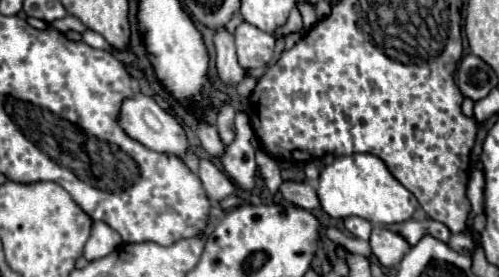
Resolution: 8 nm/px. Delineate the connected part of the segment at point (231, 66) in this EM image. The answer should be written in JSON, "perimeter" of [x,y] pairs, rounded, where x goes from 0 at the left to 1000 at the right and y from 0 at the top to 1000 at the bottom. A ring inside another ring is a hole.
{"perimeter":[[[453,94],[429,108],[429,159],[433,159],[433,245],[441,289],[453,303],[477,303],[489,282],[493,253],[477,238],[469,130],[453,108]]]}

